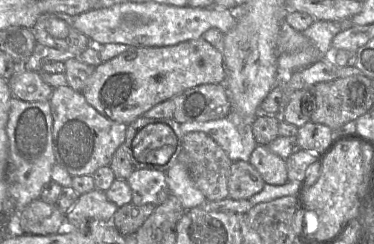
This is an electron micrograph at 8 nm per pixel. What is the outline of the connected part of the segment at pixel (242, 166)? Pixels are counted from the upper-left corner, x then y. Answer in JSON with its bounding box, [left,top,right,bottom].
[228,162,264,200]

